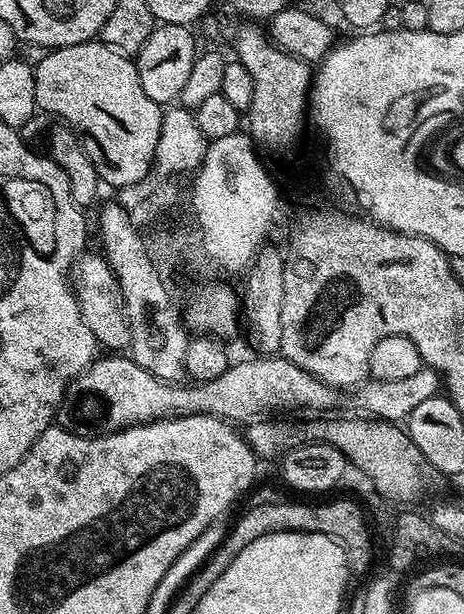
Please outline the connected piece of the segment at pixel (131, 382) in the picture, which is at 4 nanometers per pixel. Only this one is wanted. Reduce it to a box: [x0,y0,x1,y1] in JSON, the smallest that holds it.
[55,356,342,438]

